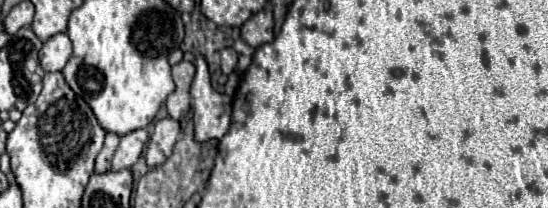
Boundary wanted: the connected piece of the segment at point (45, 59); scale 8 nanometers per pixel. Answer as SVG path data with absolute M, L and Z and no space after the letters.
M66 32L48 38L40 50L40 64L46 72L58 72L66 66L72 52L72 42Z

